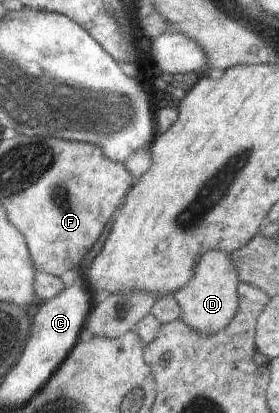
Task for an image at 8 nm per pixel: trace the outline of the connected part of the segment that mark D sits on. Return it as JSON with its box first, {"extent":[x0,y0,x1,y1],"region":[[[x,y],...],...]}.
{"extent":[173,250,238,334],"region":[[[207,250],[197,262],[193,277],[173,293],[181,308],[180,317],[191,329],[202,334],[212,334],[223,329],[235,315],[238,302],[238,271],[225,250]]]}

